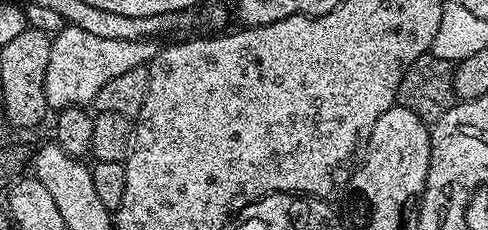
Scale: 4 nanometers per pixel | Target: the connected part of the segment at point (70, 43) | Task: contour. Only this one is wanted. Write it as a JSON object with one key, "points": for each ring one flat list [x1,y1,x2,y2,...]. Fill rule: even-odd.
{"points":[[72,26,65,27,62,32,57,32,53,36,49,64,43,79,48,109,58,110,90,105,95,99,97,90,101,90,101,86,105,86,109,78,117,78,121,74,126,74,128,70,150,64,151,59,159,53,159,49,160,45,154,39,121,41,120,39,97,38,96,35,87,34,84,30]]}

